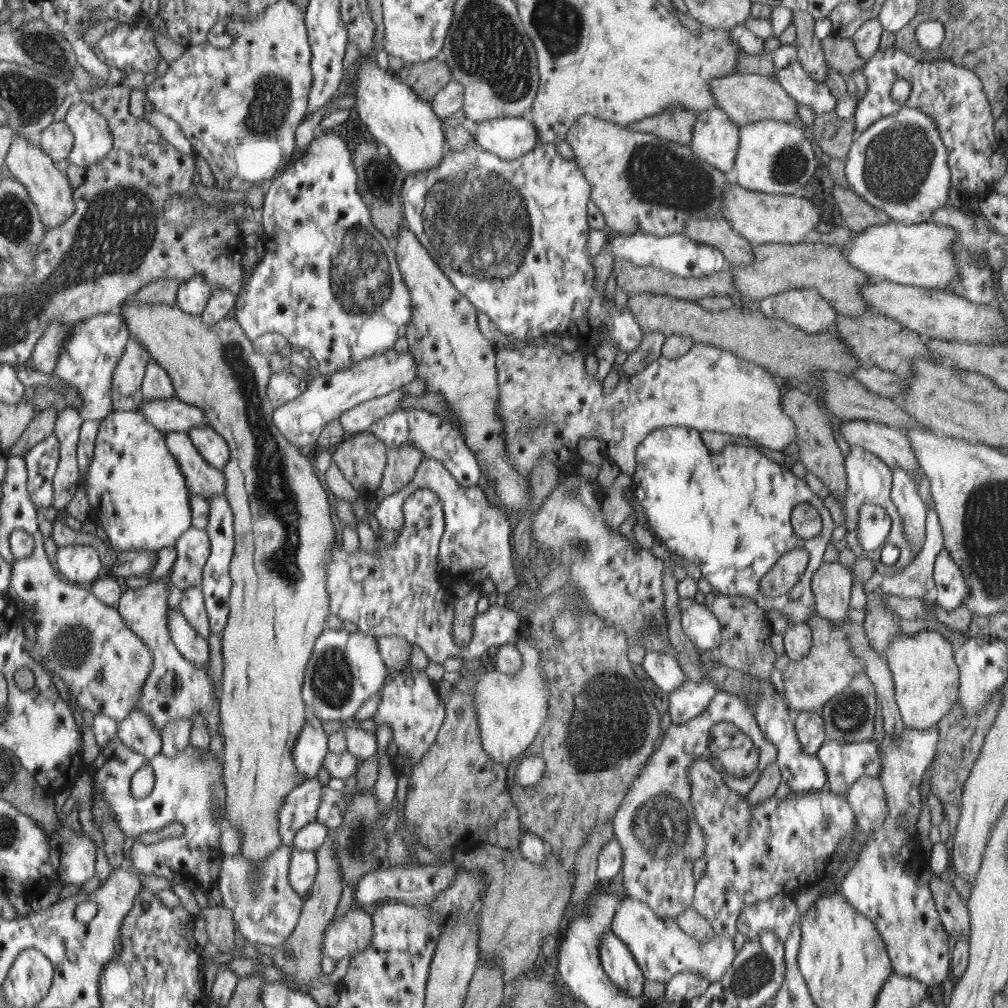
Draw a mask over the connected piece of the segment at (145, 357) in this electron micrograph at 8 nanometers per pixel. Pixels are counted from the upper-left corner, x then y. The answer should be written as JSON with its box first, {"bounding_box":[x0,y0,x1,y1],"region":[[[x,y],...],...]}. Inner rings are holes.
{"bounding_box":[114,337,151,397],"region":[[[131,337],[115,368],[114,386],[122,396],[130,397],[140,392],[150,360],[151,353],[147,348],[138,339]]]}

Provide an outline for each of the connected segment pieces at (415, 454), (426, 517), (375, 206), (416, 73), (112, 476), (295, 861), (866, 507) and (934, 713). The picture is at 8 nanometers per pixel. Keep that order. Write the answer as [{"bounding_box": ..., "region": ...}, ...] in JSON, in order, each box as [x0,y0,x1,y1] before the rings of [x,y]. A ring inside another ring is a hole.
[{"bounding_box":[376,444,424,502],"region":[[[401,444],[388,451],[388,466],[383,472],[383,482],[376,493],[378,502],[388,498],[394,492],[406,487],[415,478],[424,453],[413,444]]]},{"bounding_box":[327,489,522,663],"region":[[[430,489],[415,490],[403,503],[403,522],[399,528],[400,536],[396,545],[386,547],[380,543],[380,533],[376,534],[377,550],[365,552],[358,549],[356,555],[350,555],[342,549],[342,545],[333,544],[329,562],[327,562],[327,589],[331,595],[331,614],[338,618],[350,620],[358,626],[359,631],[370,636],[403,637],[416,646],[420,646],[427,654],[429,660],[443,663],[446,658],[453,656],[463,660],[485,658],[499,645],[504,643],[516,643],[522,626],[517,618],[517,612],[499,606],[493,602],[486,613],[477,615],[473,620],[473,637],[466,646],[455,643],[454,622],[455,608],[452,608],[452,598],[438,586],[436,582],[436,556],[438,554],[438,542],[442,542],[443,533],[446,531],[446,517],[443,515],[443,503],[438,494]]]},{"bounding_box":[353,139,404,244],"region":[[[372,139],[360,141],[353,156],[356,172],[359,173],[358,191],[370,209],[371,220],[375,227],[383,233],[383,236],[394,244],[394,240],[399,238],[399,232],[404,228],[402,216],[400,216],[400,202],[403,202],[401,194],[404,174],[400,172],[399,165],[392,159],[390,159],[390,170],[386,170],[388,158],[391,158],[391,156],[387,150],[384,150],[379,143]]]},{"bounding_box":[399,59,452,102],"region":[[[432,59],[427,63],[406,64],[399,78],[425,102],[431,102],[450,82],[452,73],[444,61]]]},{"bounding_box":[85,411,192,551],"region":[[[113,411],[101,420],[94,454],[85,476],[85,493],[91,506],[89,518],[102,523],[109,542],[118,551],[160,551],[172,547],[192,528],[190,488],[178,459],[166,443],[166,433],[157,429],[141,412]]]},{"bounding_box":[290,845,319,898],"region":[[[292,845],[290,883],[305,898],[319,874],[319,862],[315,851],[298,850]]]},{"bounding_box":[857,504,892,550],"region":[[[863,504],[859,508],[857,541],[864,550],[876,550],[886,540],[892,520],[880,505]]]},{"bounding_box":[884,629,961,730],"region":[[[922,629],[911,636],[900,633],[887,644],[884,655],[893,676],[895,701],[907,729],[930,730],[955,706],[961,681],[955,649],[954,644],[932,629]]]}]

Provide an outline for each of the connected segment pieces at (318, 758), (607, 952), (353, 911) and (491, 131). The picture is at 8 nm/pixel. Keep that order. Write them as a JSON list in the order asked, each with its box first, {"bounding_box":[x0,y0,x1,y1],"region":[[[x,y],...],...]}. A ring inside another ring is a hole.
[{"bounding_box":[295,713,328,778],"region":[[[306,713],[307,722],[299,736],[299,742],[295,746],[295,766],[300,775],[307,778],[317,776],[324,764],[328,751],[328,740],[326,730],[320,719],[314,717],[314,713]]]},{"bounding_box":[599,930,646,996],"region":[[[612,930],[603,935],[599,955],[607,975],[623,992],[627,992],[627,996],[643,996],[646,982],[643,971],[625,941],[620,940]]]},{"bounding_box":[324,907,374,961],"region":[[[353,907],[328,926],[324,935],[324,956],[337,961],[352,958],[366,950],[372,938],[374,921],[370,911]]]},{"bounding_box":[473,117,540,160],"region":[[[500,117],[477,123],[473,143],[496,153],[504,160],[514,160],[540,144],[539,131],[529,117]]]}]

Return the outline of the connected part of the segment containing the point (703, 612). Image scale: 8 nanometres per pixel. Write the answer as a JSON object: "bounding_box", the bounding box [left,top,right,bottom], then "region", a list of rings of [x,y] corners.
{"bounding_box":[681,598,723,651],"region":[[[681,598],[681,626],[698,651],[714,650],[723,644],[722,625],[714,614],[694,598]]]}

